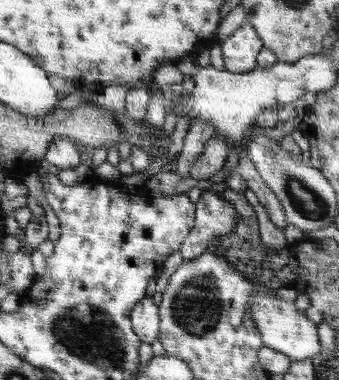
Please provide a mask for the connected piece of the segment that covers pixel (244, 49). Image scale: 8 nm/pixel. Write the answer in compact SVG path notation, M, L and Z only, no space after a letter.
M251 23L243 26L220 42L225 68L232 73L248 73L255 68L264 43Z

